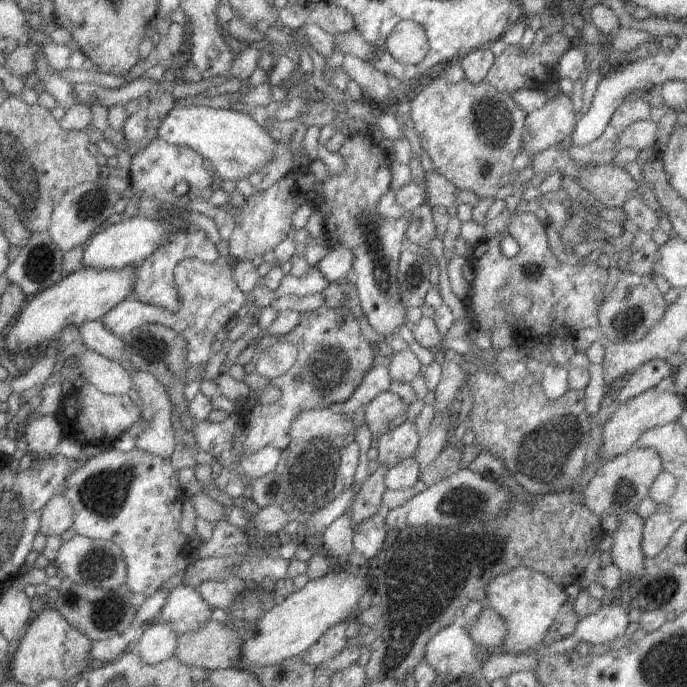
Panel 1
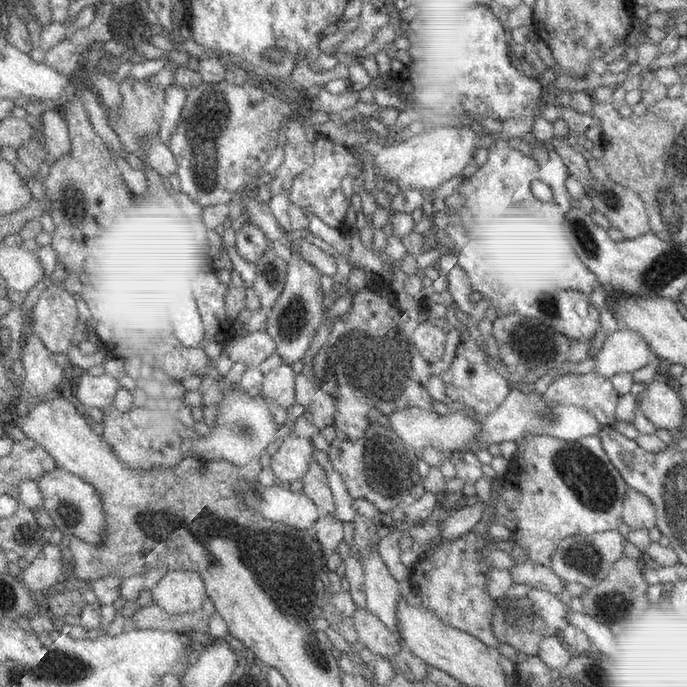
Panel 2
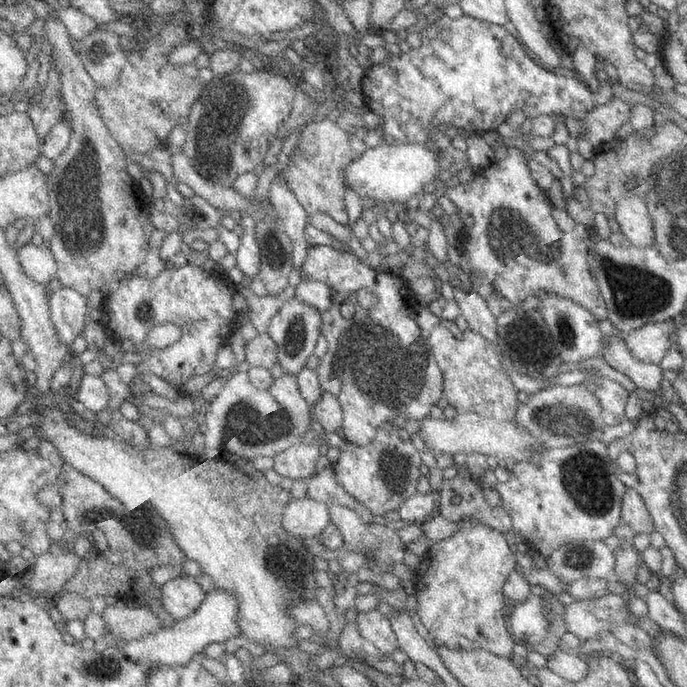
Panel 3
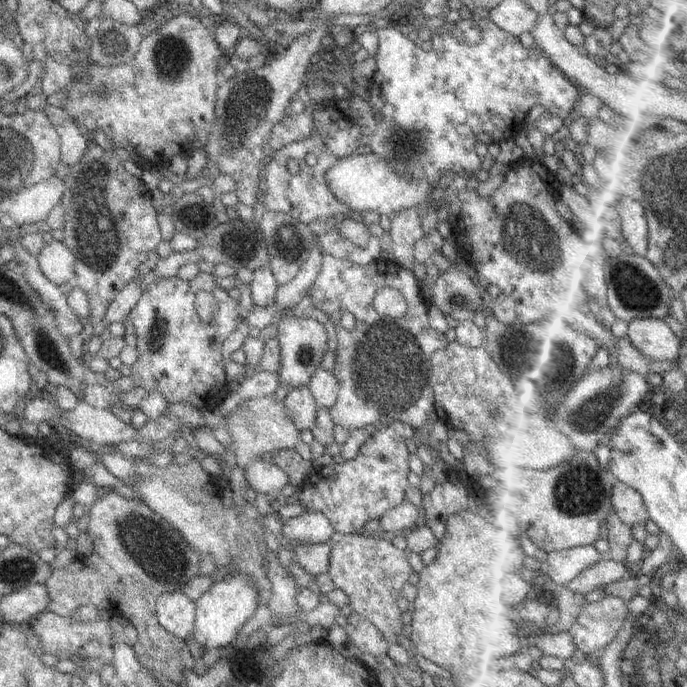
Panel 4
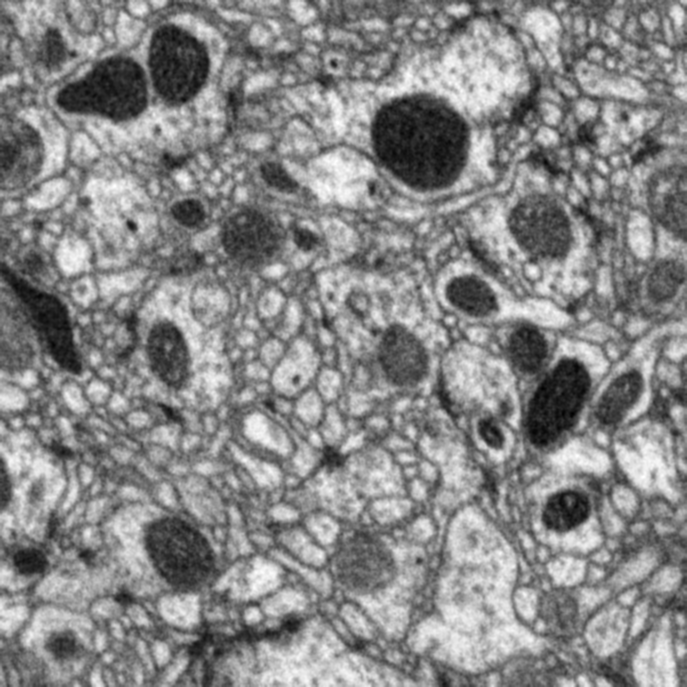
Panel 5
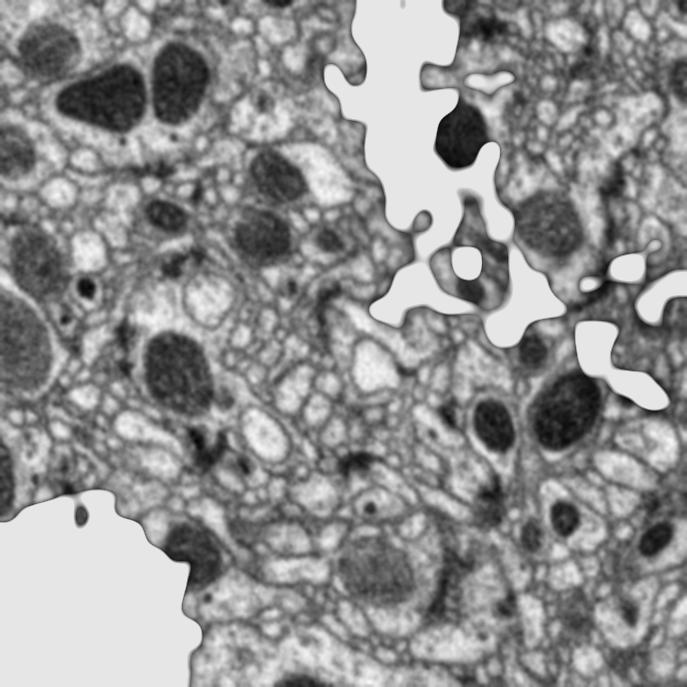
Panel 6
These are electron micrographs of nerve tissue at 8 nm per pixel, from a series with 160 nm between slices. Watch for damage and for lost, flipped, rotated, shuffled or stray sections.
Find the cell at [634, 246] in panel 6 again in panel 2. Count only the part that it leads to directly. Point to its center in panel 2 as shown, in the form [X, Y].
[619, 205]

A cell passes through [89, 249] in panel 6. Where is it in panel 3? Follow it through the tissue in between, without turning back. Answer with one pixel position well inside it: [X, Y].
[38, 262]

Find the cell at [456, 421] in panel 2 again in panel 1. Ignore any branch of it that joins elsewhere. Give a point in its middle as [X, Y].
[314, 423]

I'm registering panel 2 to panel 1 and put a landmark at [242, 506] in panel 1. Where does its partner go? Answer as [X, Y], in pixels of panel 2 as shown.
[453, 498]

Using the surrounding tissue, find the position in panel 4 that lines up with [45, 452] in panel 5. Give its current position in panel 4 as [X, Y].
[43, 458]

